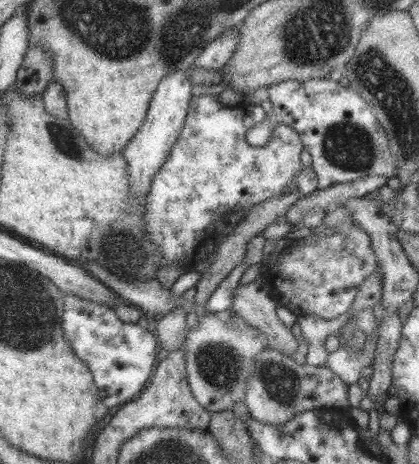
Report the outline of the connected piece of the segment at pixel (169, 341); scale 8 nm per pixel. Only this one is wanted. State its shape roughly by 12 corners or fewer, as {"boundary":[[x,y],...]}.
{"boundary":[[171,309],[157,318],[156,340],[167,353],[182,347],[186,313]]}

